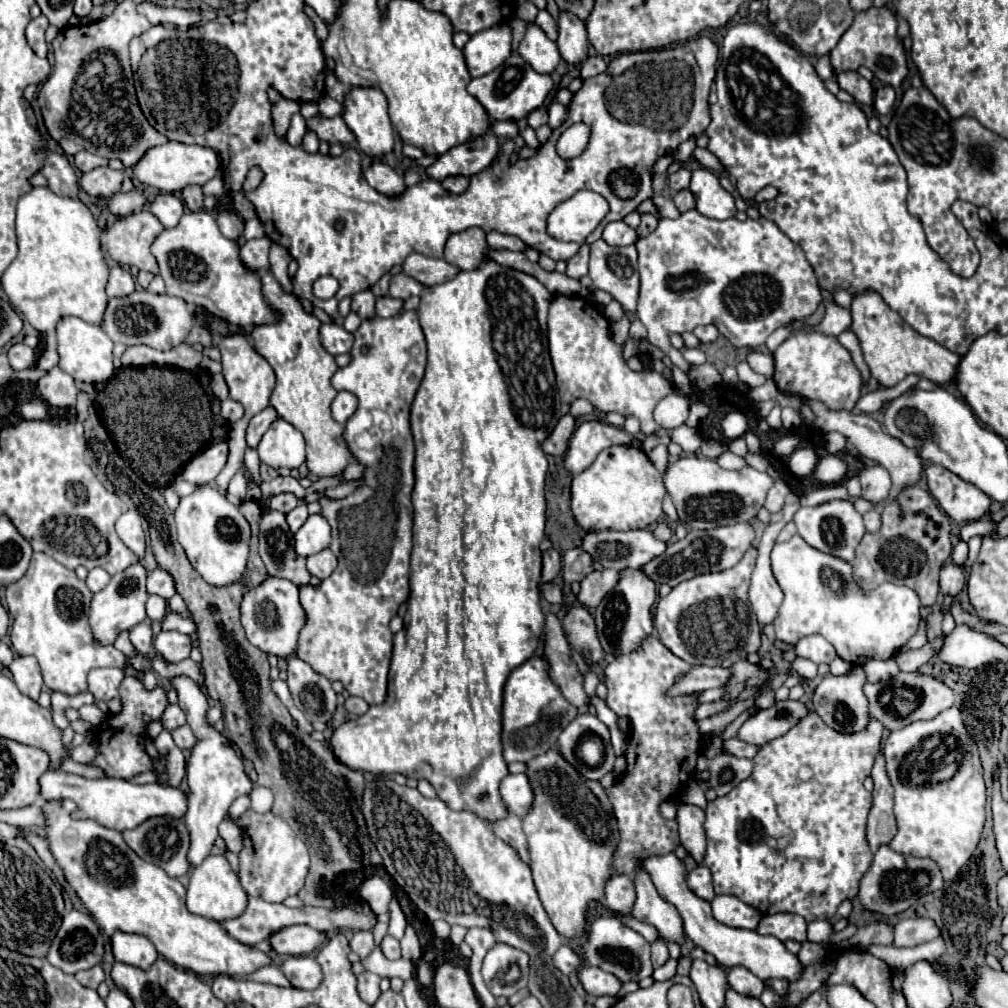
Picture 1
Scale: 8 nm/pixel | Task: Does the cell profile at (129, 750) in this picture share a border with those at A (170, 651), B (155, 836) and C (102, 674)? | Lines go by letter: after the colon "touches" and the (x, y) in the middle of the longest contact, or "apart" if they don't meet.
A: apart
B: apart
C: touches (119, 685)

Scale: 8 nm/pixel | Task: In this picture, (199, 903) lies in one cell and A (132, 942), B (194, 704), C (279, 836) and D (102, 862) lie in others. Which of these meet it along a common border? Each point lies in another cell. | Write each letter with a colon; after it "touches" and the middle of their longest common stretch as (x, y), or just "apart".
A: apart
B: touches (201, 863)
C: touches (241, 885)
D: touches (195, 913)

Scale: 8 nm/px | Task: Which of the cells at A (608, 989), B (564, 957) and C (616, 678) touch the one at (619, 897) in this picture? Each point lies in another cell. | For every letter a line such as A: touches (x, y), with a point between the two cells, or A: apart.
A: apart
B: apart
C: touches (622, 874)

